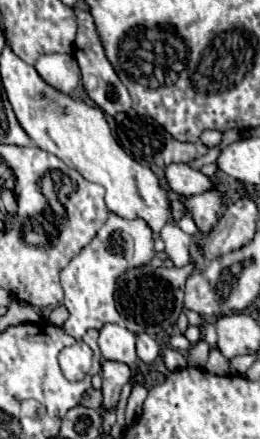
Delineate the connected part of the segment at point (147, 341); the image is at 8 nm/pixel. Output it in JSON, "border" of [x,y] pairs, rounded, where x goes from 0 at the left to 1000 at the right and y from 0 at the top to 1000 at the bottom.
{"border":[[[527,761],[527,811],[550,825],[588,825],[612,811],[612,784],[573,761]]]}

